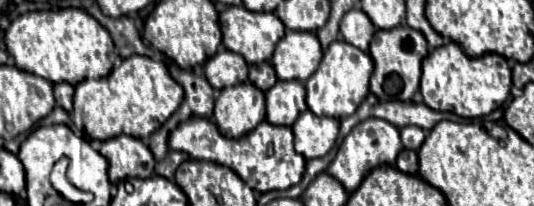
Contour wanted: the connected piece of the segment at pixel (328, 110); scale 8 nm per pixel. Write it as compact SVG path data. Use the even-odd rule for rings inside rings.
M333 41L323 55L319 69L305 81L307 89L307 107L315 115L327 115L343 119L355 113L359 103L369 93L369 79L373 73L373 59L369 53L353 47L347 41Z

